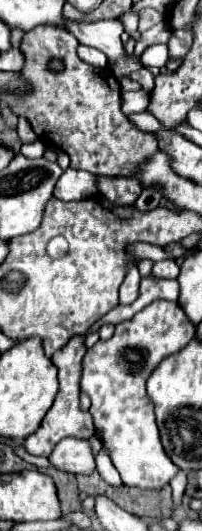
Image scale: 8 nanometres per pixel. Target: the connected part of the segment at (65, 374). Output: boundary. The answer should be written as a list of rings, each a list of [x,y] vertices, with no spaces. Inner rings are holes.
[[[73,336],[61,350],[57,350],[51,356],[51,362],[57,366],[59,370],[59,392],[57,398],[53,402],[53,406],[49,408],[47,416],[43,418],[41,426],[37,428],[37,432],[33,432],[27,440],[25,440],[25,448],[29,454],[35,456],[49,456],[49,442],[57,444],[61,438],[65,436],[77,436],[77,438],[89,438],[91,434],[95,434],[93,428],[93,420],[89,412],[81,412],[79,408],[79,378],[81,378],[81,362],[85,356],[87,348],[85,348],[85,336]]]

